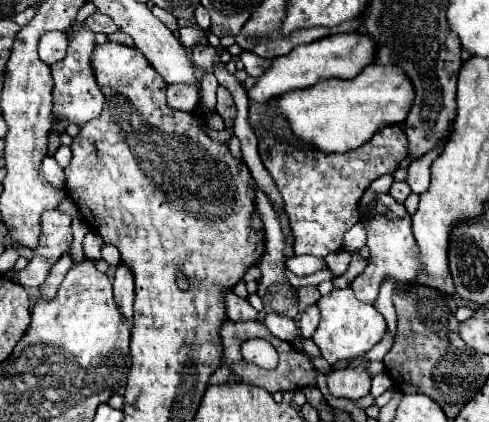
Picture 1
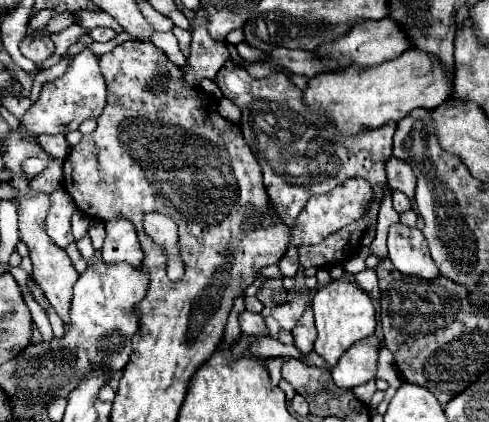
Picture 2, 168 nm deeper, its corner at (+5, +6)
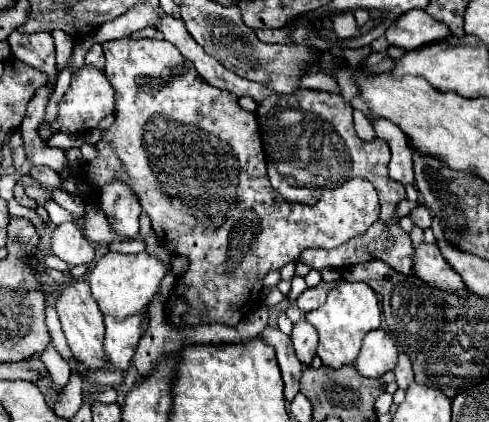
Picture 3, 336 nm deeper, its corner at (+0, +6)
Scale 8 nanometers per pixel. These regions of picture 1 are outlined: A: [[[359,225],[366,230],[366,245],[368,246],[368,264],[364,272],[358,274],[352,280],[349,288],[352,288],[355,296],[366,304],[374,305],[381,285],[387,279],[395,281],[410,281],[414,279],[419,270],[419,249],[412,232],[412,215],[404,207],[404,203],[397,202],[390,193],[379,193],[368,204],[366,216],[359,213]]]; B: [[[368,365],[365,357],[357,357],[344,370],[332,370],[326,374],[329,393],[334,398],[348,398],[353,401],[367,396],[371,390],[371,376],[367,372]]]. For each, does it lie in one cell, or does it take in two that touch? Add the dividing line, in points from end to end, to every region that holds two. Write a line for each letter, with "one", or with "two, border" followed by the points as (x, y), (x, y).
A: one
B: one

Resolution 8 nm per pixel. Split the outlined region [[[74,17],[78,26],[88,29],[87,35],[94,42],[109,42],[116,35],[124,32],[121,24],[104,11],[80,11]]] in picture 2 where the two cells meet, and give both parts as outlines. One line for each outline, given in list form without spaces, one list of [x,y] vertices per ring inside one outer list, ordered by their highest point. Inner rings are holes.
[[[80,11],[74,16],[74,21],[78,26],[91,30],[92,28],[102,27],[114,29],[116,35],[124,32],[123,27],[113,16],[104,11]]]
[[[96,27],[88,30],[87,35],[90,36],[90,39],[92,39],[92,41],[100,43],[109,42],[109,40],[116,37],[114,29],[102,27]]]

